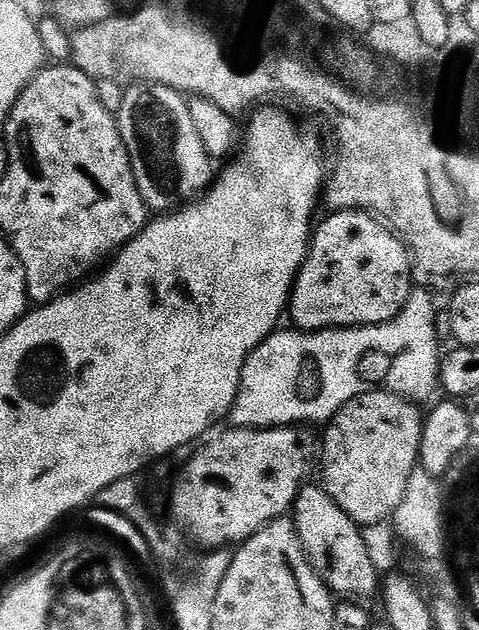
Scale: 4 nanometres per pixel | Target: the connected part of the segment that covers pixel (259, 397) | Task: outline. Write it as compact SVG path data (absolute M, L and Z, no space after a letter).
M419 286L413 287L410 298L406 302L404 309L392 320L387 320L384 324L366 324L363 328L324 328L321 332L306 332L303 330L291 330L292 332L283 332L277 330L272 335L267 336L248 356L244 362L242 378L240 379L240 389L236 395L236 400L232 404L230 413L231 423L237 428L254 428L263 430L266 428L286 428L289 426L312 426L308 424L320 424L332 419L339 412L342 406L346 406L356 396L361 396L367 392L383 390L386 392L396 392L400 396L406 396L413 402L421 402L432 391L437 391L440 378L440 361L442 351L440 352L440 336L436 333L436 304L432 301L433 293L427 288Z

